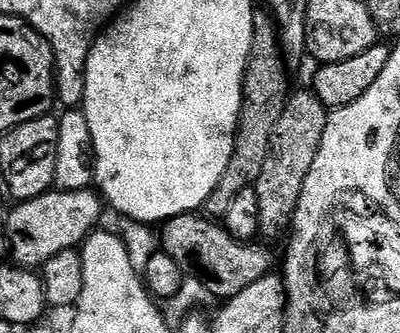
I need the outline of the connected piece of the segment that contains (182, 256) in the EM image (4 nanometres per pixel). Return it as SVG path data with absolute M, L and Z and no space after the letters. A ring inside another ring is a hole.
M204 214L175 216L163 225L162 251L174 258L178 266L191 279L202 282L214 298L221 301L232 300L246 286L254 286L258 278L269 275L272 268L272 252L260 242L245 242L234 239L223 223Z

